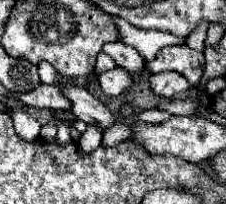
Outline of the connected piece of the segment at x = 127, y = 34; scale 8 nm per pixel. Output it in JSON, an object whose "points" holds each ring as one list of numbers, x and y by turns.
{"points":[[113,17,113,21,119,25,121,41,135,47,145,61,153,61,155,55,159,53,159,49,163,49,167,45,183,45,185,43,185,37,177,37,171,33,163,33,163,31,135,29,131,23,127,23,119,17]]}

